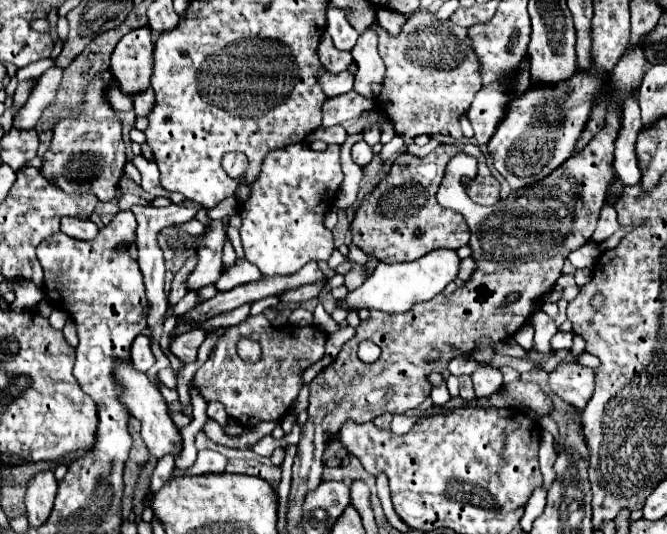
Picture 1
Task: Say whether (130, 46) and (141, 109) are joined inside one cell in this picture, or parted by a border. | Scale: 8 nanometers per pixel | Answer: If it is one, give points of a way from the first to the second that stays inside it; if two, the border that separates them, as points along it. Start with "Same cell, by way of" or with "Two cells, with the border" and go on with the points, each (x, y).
Two cells, with the border (133, 98), (133, 96), (140, 93), (140, 91), (145, 91), (146, 89), (150, 88)

